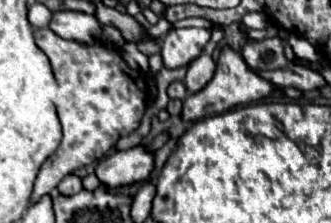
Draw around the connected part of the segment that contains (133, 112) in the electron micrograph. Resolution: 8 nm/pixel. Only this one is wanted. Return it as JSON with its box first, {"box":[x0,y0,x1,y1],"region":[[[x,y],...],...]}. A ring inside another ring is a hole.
{"box":[30,28,146,202],"region":[[[50,28],[34,30],[34,38],[36,46],[48,56],[52,64],[58,84],[56,112],[64,136],[58,150],[42,164],[30,202],[50,194],[66,174],[72,174],[78,168],[104,158],[116,146],[120,136],[128,136],[140,126],[146,110],[146,82],[138,72],[128,68],[120,56],[120,50],[114,46],[90,46],[78,44],[76,40],[62,40]]]}

